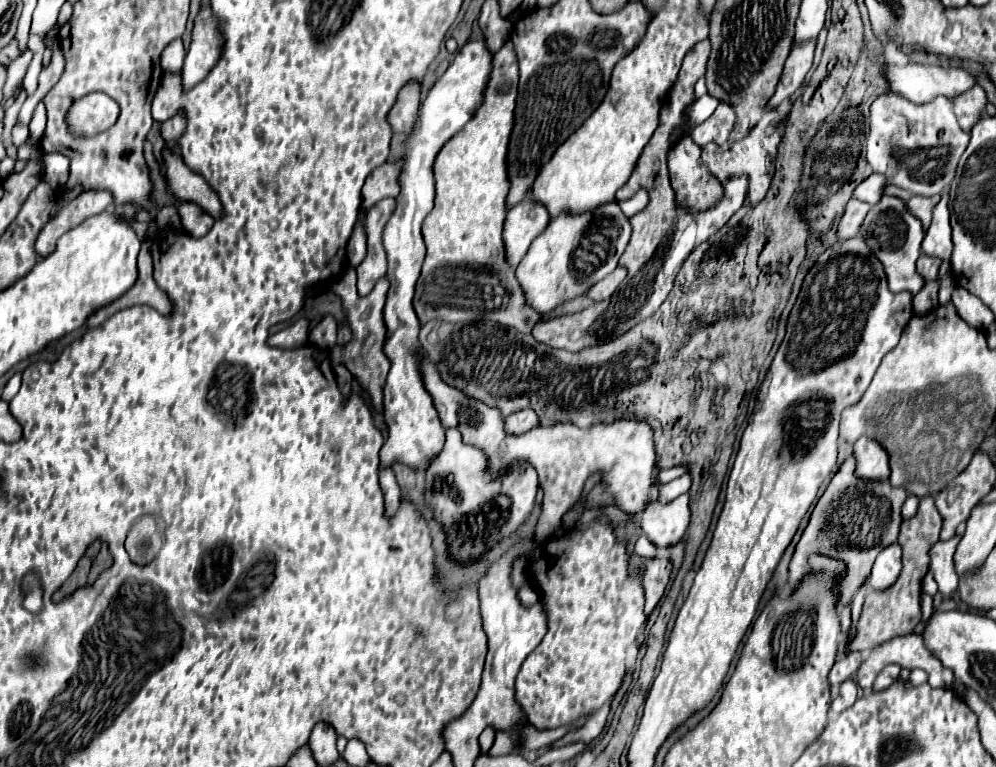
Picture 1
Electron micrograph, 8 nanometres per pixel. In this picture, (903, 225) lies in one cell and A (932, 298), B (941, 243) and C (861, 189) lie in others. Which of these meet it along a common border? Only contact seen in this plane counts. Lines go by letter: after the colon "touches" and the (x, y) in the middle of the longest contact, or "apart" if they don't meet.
A: touches (920, 288)
B: touches (921, 241)
C: touches (878, 200)

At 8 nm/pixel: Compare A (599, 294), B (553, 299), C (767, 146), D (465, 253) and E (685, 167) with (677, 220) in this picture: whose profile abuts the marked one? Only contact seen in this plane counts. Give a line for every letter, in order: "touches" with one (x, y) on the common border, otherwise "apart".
A: touches (618, 286)
B: touches (628, 240)
C: touches (747, 184)
D: touches (534, 324)
E: touches (684, 204)

